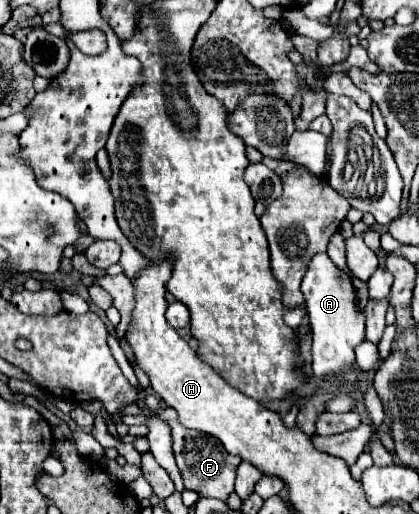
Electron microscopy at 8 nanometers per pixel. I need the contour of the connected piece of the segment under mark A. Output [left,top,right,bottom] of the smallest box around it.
[302,252,364,380]

